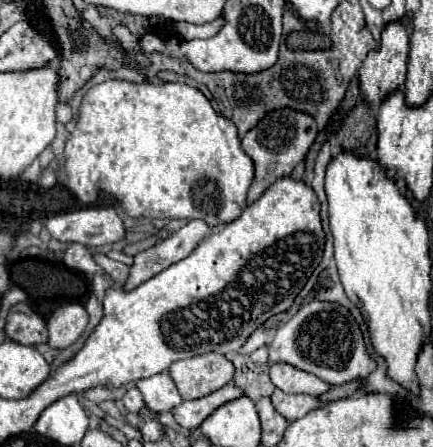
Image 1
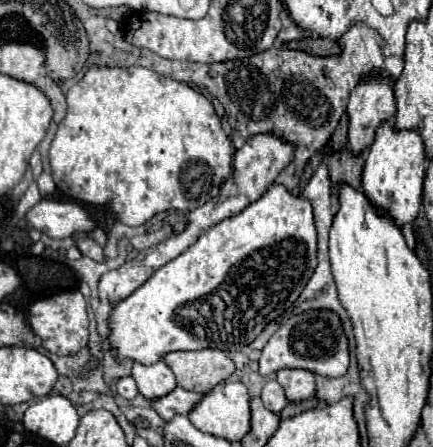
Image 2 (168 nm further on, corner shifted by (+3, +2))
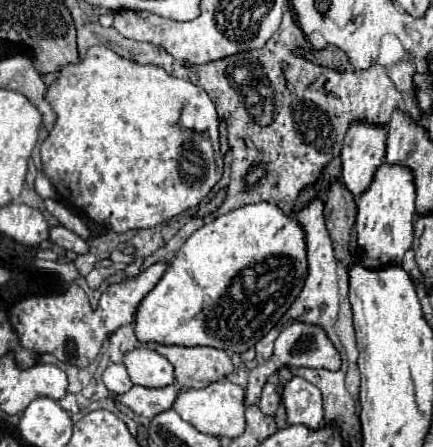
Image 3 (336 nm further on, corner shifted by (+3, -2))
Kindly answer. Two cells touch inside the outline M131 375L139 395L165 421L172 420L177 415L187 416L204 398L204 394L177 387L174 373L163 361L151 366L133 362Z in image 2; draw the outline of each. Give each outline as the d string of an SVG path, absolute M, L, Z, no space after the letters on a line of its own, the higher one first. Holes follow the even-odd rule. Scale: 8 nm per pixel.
M163 361L151 366L133 362L131 375L137 384L139 395L148 403L170 394L177 388L174 373Z
M177 387L170 394L152 400L149 406L165 421L172 420L177 415L187 416L202 401L204 394L183 390Z

